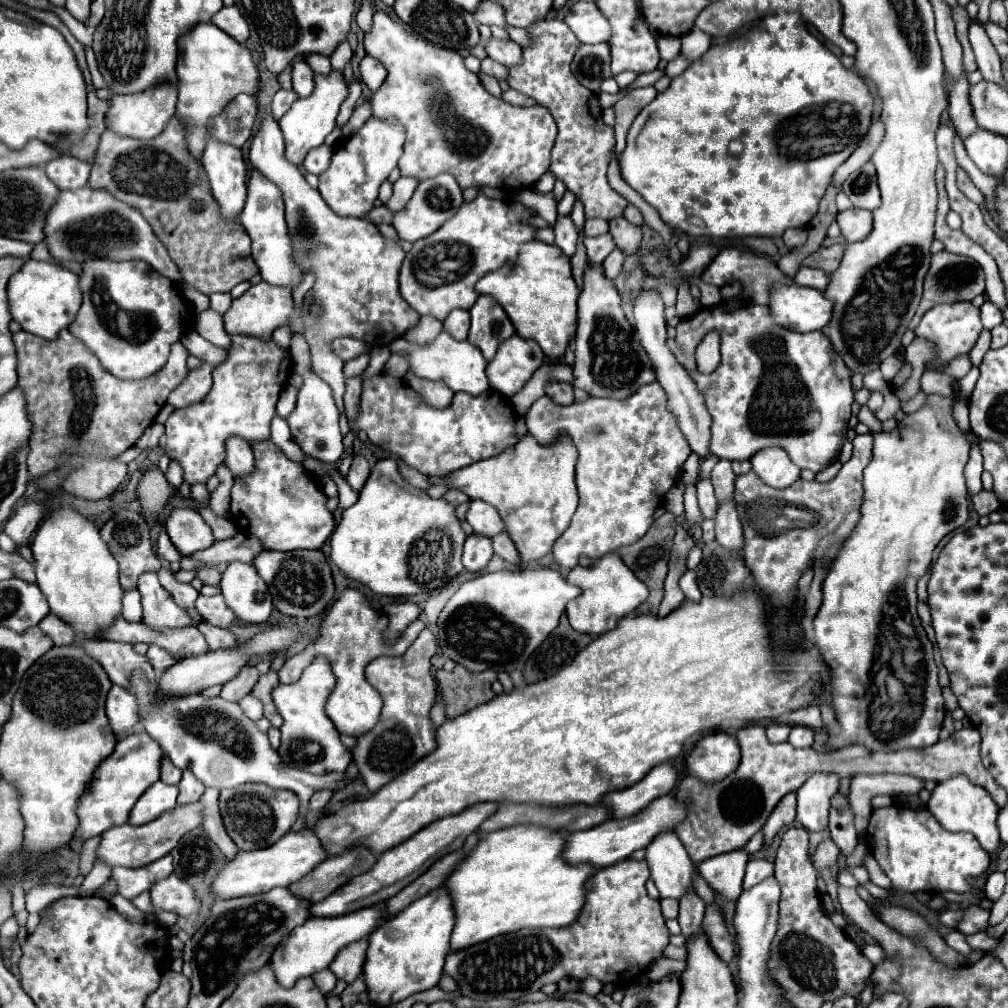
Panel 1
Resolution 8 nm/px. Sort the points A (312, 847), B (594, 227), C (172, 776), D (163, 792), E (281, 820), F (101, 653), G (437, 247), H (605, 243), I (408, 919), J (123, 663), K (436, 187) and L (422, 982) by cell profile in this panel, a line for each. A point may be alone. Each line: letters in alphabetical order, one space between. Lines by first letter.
A
B
C
D
E
F J
G
H
I L
K

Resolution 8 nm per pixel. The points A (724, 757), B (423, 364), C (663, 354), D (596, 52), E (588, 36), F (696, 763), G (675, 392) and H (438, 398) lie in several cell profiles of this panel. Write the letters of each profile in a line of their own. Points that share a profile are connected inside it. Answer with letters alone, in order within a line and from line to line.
A F
B
C G
D
E
H

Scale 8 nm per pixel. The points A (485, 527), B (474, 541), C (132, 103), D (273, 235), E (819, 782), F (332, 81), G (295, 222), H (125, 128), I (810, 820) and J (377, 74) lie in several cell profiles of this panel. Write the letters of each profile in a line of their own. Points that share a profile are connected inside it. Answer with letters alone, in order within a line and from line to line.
A
B
C H
D
E I
F
G
J

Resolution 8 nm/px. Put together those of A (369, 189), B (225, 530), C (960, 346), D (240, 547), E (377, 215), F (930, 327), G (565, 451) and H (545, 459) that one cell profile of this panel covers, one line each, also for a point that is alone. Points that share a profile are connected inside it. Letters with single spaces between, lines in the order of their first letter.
A
B
C F
D
E
G H

